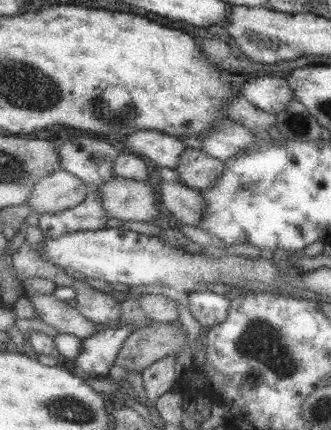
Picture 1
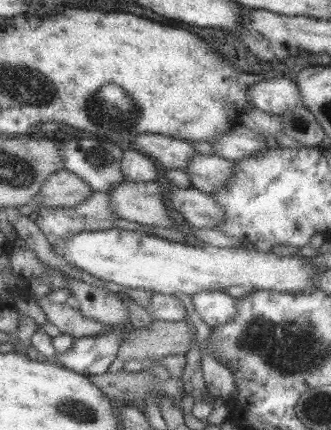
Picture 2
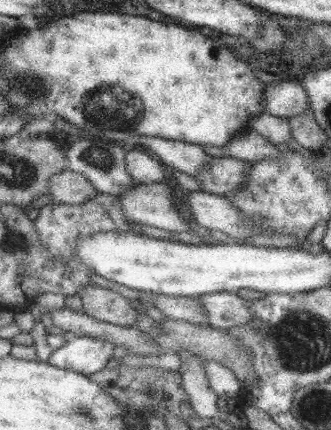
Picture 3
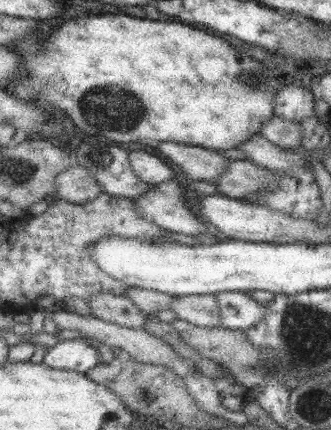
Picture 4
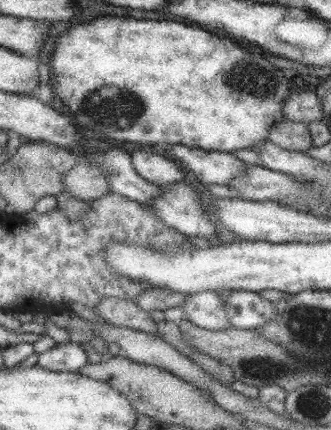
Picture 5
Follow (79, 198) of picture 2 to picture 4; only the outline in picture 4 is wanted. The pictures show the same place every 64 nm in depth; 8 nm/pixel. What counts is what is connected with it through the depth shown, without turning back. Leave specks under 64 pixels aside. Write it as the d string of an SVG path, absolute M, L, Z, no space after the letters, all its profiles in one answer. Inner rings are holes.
M71 166L55 178L55 196L71 204L87 204L101 196L101 186L87 168Z

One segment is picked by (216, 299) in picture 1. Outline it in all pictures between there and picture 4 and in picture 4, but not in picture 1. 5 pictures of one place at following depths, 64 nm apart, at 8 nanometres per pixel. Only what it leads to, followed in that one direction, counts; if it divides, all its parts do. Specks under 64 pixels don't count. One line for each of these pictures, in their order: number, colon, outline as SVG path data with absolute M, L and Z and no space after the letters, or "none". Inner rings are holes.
2: M199 292L193 294L193 308L199 314L199 318L209 326L209 328L217 328L227 324L229 320L235 320L237 312L237 302L235 298L223 294L223 292Z
3: M213 292L197 296L207 312L207 326L217 330L229 330L241 326L253 318L251 302L231 292Z
4: M217 292L215 298L221 310L219 328L245 332L265 318L267 310L263 308L263 304L259 304L245 292Z

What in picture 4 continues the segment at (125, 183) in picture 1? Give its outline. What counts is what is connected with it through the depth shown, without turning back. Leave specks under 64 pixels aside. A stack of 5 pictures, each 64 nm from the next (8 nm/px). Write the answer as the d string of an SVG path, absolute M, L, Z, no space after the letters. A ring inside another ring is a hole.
M177 180L151 186L149 192L131 202L137 206L143 218L151 220L155 226L161 226L167 232L191 236L207 232L207 224L201 220L201 216L193 214L191 204L183 196L183 188L177 184Z

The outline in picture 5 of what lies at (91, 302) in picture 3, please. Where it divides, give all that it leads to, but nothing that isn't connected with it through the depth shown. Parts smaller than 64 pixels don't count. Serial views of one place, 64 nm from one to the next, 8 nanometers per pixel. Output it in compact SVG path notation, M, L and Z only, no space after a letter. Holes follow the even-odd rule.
M103 298L97 304L95 314L99 314L109 326L127 328L127 330L135 330L135 332L143 332L153 338L159 338L155 330L157 322L153 322L149 318L149 312L141 310L135 302L119 300L119 298Z

